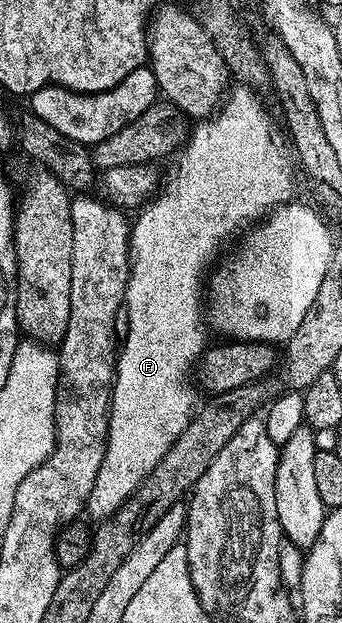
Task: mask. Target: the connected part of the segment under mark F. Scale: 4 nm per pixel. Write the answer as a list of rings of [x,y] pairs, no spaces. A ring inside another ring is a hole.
[[[234,88],[229,90],[217,112],[199,120],[195,124],[198,126],[189,130],[182,148],[176,154],[178,162],[170,178],[167,181],[165,178],[153,200],[132,221],[128,250],[130,277],[126,280],[124,302],[126,338],[123,341],[121,338],[116,353],[104,459],[100,463],[100,471],[96,471],[96,483],[92,483],[85,507],[85,512],[91,513],[98,523],[111,517],[146,482],[148,475],[156,471],[164,455],[168,455],[170,448],[180,439],[180,435],[184,435],[196,416],[194,404],[198,397],[190,382],[190,368],[199,364],[208,348],[204,286],[222,244],[229,237],[236,236],[245,225],[253,226],[278,206],[291,204],[295,200],[296,153],[290,137],[281,124],[278,126],[274,122],[273,115],[266,110],[265,103],[258,98],[260,96],[254,89]]]

